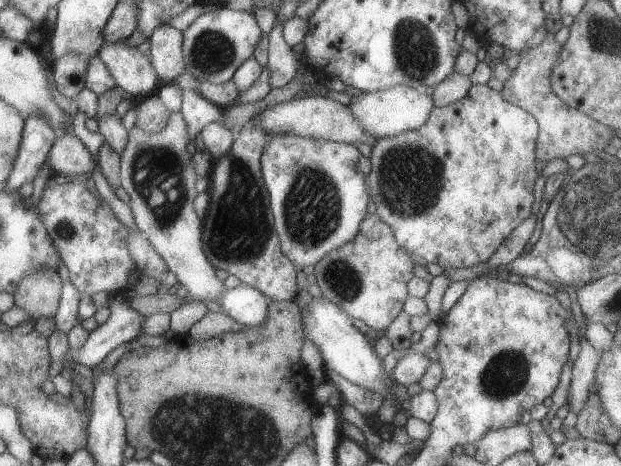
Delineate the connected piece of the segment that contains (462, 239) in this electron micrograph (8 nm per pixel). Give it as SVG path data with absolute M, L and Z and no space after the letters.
M471 84L467 93L455 103L450 103L443 107L433 107L429 117L427 117L427 121L419 129L375 140L369 157L370 171L365 177L371 193L370 206L374 209L373 213L377 214L379 219L392 229L399 247L403 248L409 255L421 257L428 264L438 265L444 271L448 269L465 269L466 267L474 266L476 263L481 264L493 255L496 247L499 247L499 244L507 239L511 231L521 221L525 221L530 214L529 211L533 203L533 182L538 176L534 166L537 134L537 122L527 111L507 103L503 96L493 91L488 84Z

